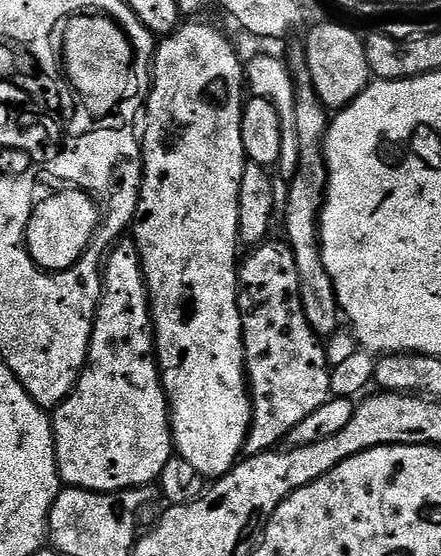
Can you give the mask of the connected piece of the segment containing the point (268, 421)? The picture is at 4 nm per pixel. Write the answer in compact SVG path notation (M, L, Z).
M265 241L253 246L249 250L252 252L245 259L243 256L242 262L238 267L236 300L240 306L240 314L244 316L244 369L248 377L248 390L252 396L252 428L248 430L248 436L244 442L243 454L245 456L260 455L263 451L273 450L277 445L283 444L288 438L290 429L294 429L294 425L298 425L298 421L310 417L310 413L314 413L314 409L320 408L321 405L326 405L326 401L332 395L332 373L328 361L328 353L321 336L314 334L310 329L310 321L306 319L306 309L302 305L300 282L298 281L298 261L294 261L294 253L287 242L272 242Z

